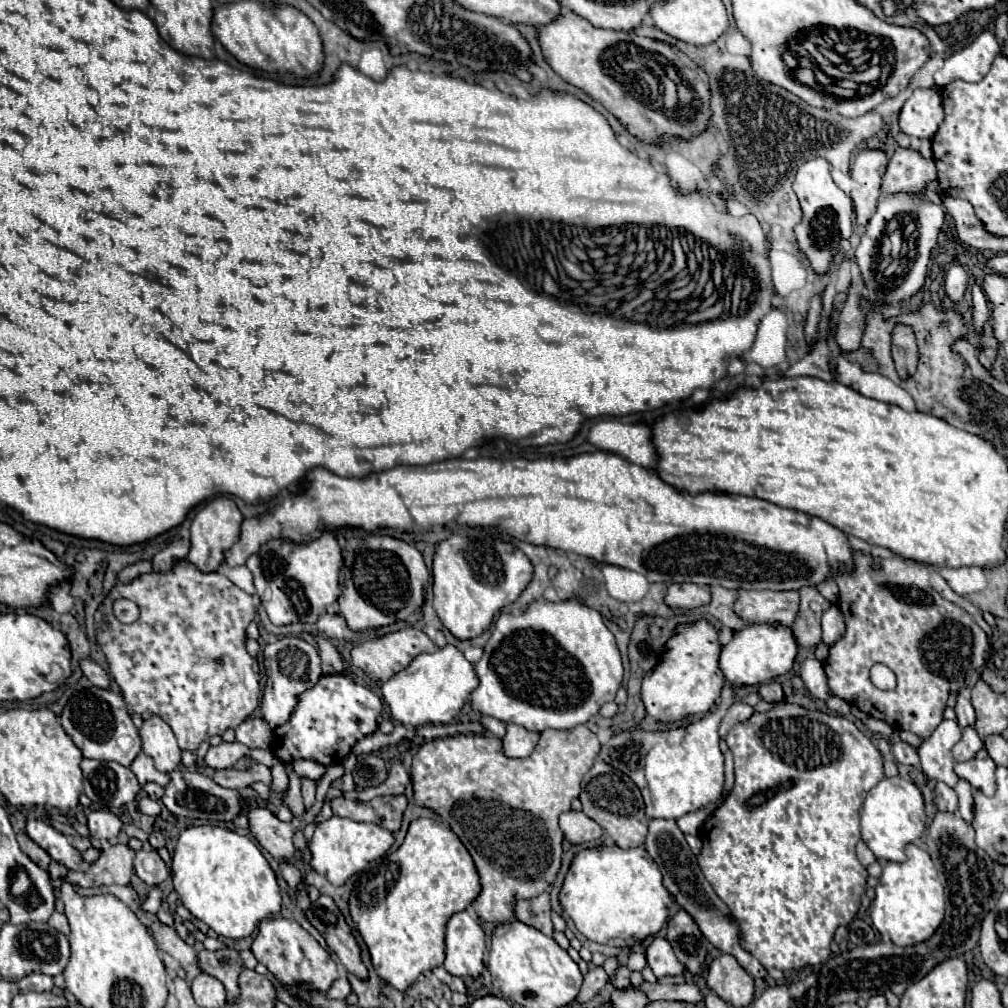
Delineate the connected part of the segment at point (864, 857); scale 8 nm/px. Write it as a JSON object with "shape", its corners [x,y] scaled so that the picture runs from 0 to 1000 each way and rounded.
{"shape":[[[852,834],[852,836],[850,836],[849,847],[850,852],[854,854],[854,858],[858,858],[858,860],[862,860],[862,858],[869,853],[868,848],[862,844],[862,840],[860,840],[856,834]]]}

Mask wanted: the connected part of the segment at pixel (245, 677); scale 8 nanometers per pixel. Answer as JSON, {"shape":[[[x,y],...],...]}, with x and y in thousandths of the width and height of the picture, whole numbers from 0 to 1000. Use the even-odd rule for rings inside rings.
{"shape":[[[188,557],[174,559],[168,568],[138,570],[126,580],[114,578],[98,600],[98,606],[104,610],[106,624],[100,624],[100,628],[96,626],[96,638],[106,652],[108,668],[120,682],[126,707],[136,707],[142,713],[158,709],[172,723],[182,745],[195,745],[197,737],[211,729],[221,729],[225,723],[233,723],[255,703],[259,689],[257,660],[243,644],[243,624],[253,612],[251,594],[219,568],[199,568]],[[118,592],[130,594],[138,600],[140,610],[134,618],[122,620],[114,614],[110,600]]]}

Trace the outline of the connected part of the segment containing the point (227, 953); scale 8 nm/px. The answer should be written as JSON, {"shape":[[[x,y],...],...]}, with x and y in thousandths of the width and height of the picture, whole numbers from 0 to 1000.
{"shape":[[[221,939],[217,943],[201,941],[197,945],[197,959],[209,969],[217,971],[225,983],[225,995],[233,995],[237,989],[237,965],[241,963],[241,955],[237,951],[237,943]]]}

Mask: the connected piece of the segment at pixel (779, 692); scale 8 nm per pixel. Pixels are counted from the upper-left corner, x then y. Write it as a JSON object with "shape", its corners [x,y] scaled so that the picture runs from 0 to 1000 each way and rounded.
{"shape":[[[765,676],[765,678],[759,678],[753,682],[753,689],[759,693],[759,695],[775,695],[779,691],[775,680],[771,676]]]}

